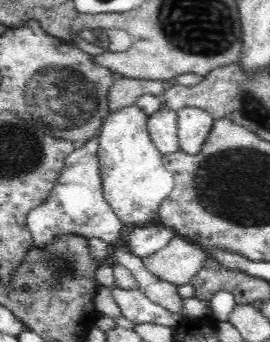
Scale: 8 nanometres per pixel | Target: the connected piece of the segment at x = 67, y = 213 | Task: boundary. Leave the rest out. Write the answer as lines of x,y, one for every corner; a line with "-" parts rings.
93,135
83,145
77,147
65,158
64,166
60,171
59,179
54,183
53,191
50,191
45,203
39,204
29,212
26,224
32,234
35,247
43,250
49,247
54,240
61,239
65,235
83,236
87,240
98,238
111,250
110,261
123,265
136,279
138,291
145,295
149,301
159,305
172,315
177,315
182,321
191,321
191,318
183,312
183,297
178,292
179,287
163,282
151,274
142,258
133,255
126,247
121,237
123,224
117,218
117,214
105,203
100,176
100,163
98,158
98,139
100,135

